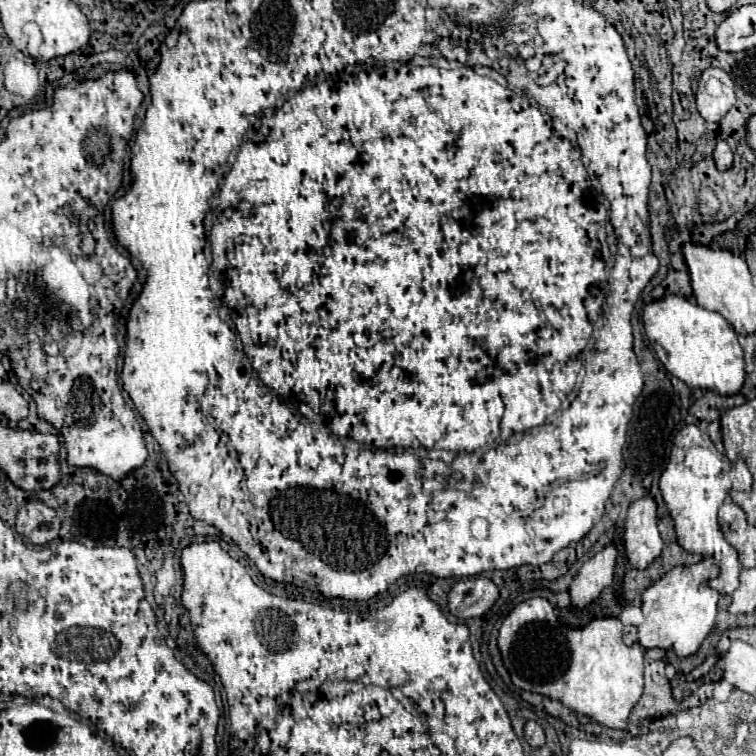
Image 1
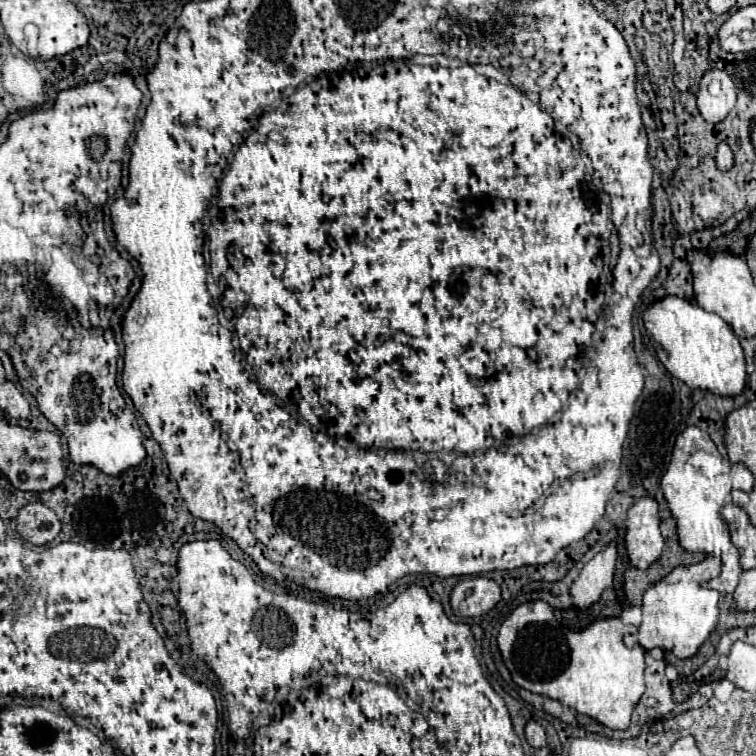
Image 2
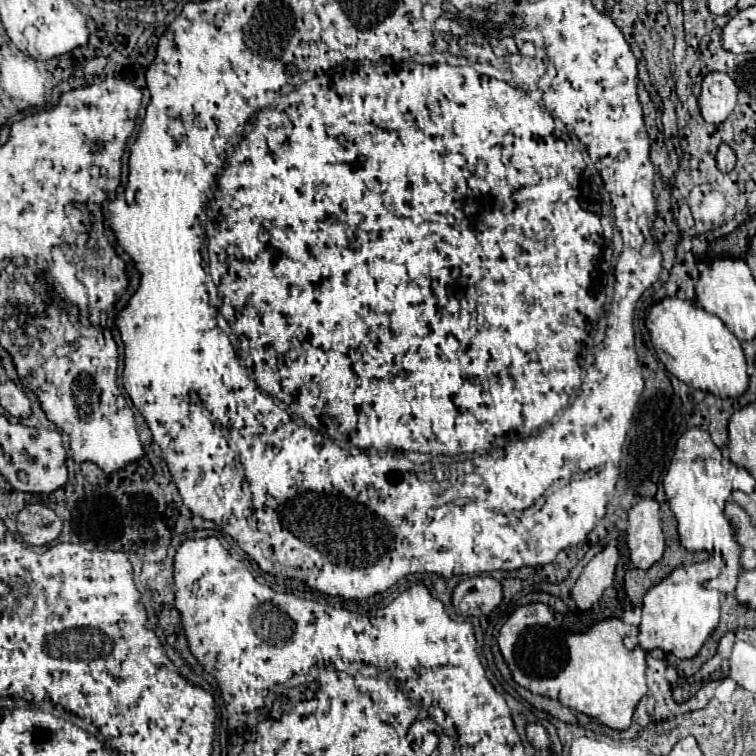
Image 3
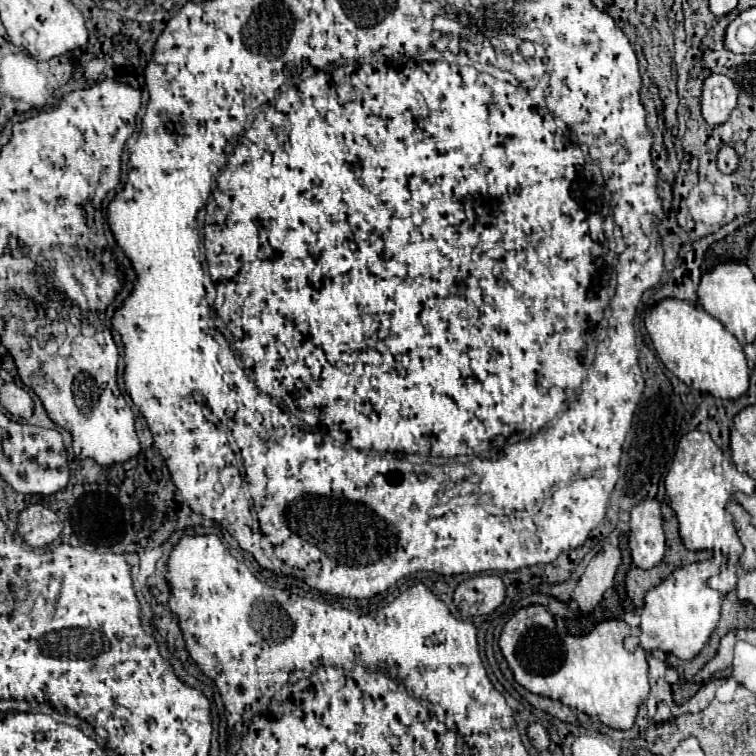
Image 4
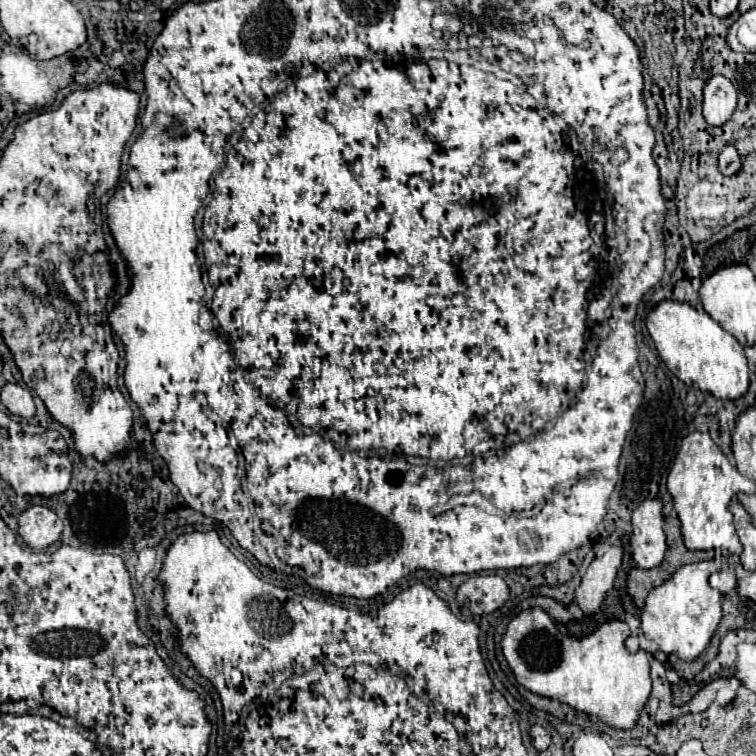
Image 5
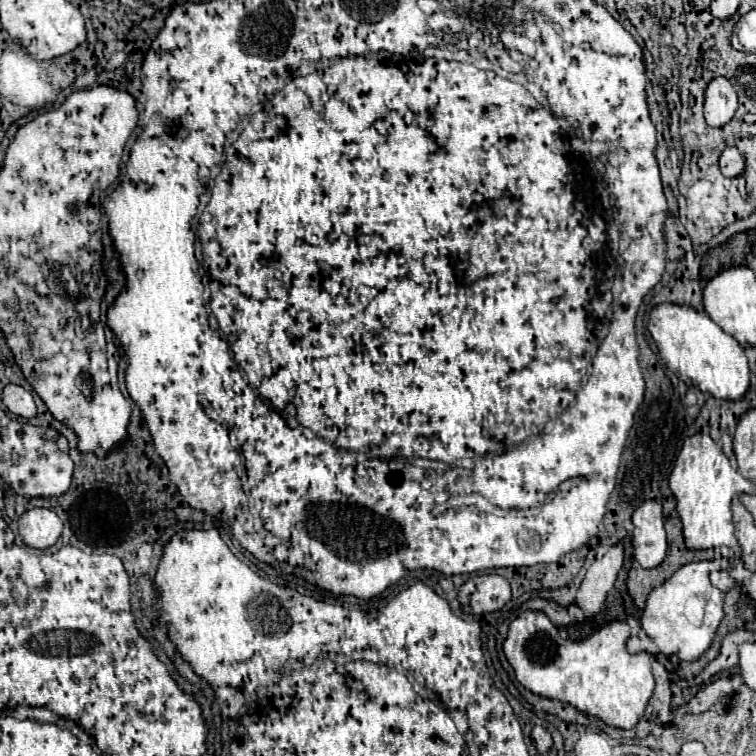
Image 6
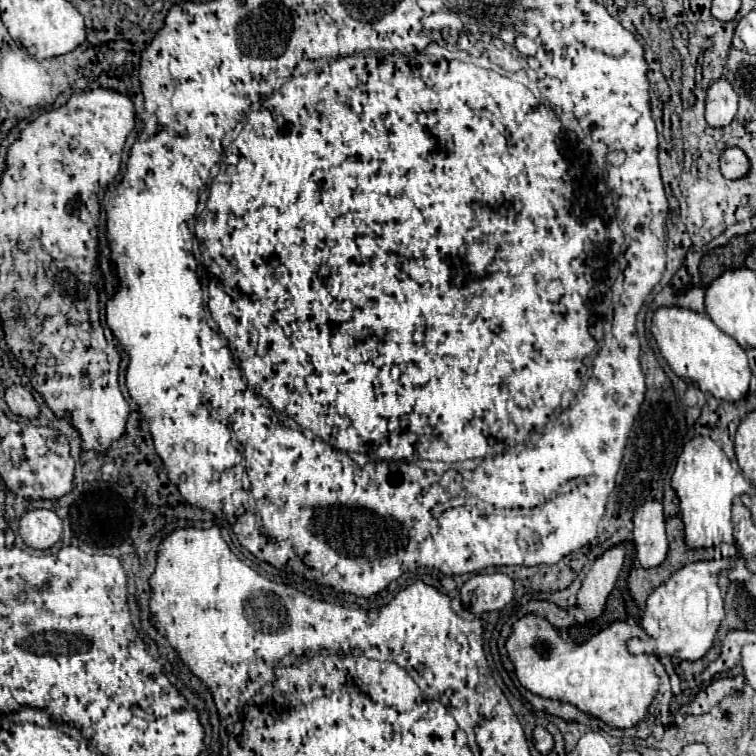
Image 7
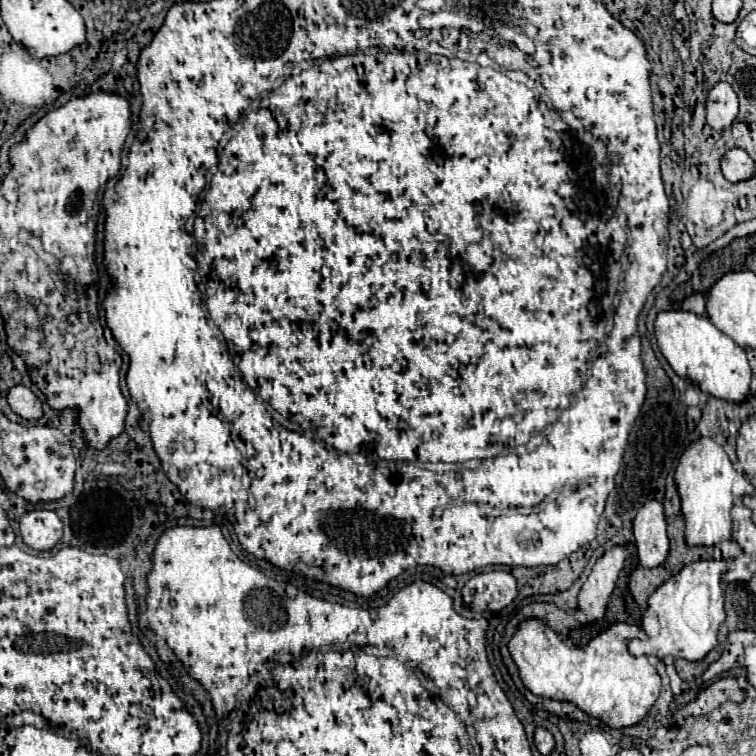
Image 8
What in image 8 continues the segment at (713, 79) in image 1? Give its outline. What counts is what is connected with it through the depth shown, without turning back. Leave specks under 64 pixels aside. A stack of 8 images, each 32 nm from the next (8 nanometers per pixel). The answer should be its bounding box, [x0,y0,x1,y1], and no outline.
[706,82,738,130]

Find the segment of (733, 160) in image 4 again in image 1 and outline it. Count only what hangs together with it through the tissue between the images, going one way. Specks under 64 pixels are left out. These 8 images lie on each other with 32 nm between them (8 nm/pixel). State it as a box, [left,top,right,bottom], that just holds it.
[714,140,732,170]

